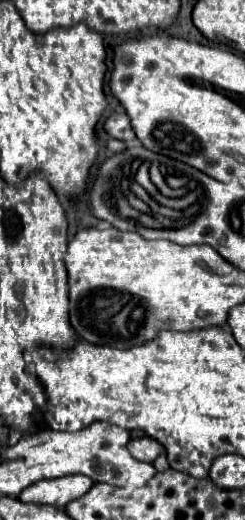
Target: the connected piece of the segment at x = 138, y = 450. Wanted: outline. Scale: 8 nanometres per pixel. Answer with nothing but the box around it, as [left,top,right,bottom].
[127,437,163,463]

